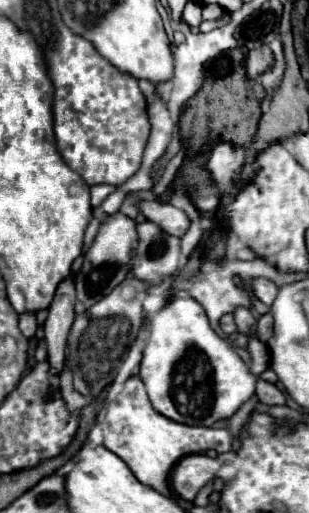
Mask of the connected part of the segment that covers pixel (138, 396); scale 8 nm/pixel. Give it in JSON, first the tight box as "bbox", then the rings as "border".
{"bbox":[103,376,233,496],"border":[[[129,376],[119,396],[109,404],[107,416],[103,420],[105,446],[115,452],[135,474],[135,478],[157,492],[171,496],[169,490],[169,472],[187,454],[199,454],[203,450],[229,452],[233,446],[233,436],[225,428],[205,428],[205,426],[187,426],[177,424],[175,420],[159,414],[143,388],[139,376]]]}

